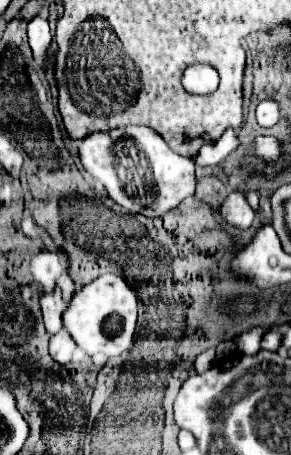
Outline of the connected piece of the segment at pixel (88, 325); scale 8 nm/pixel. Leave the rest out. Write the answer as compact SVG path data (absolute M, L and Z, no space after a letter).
M103 274L91 284L77 290L63 312L63 326L75 340L75 344L89 356L119 356L133 344L133 332L137 322L137 296L123 276Z

